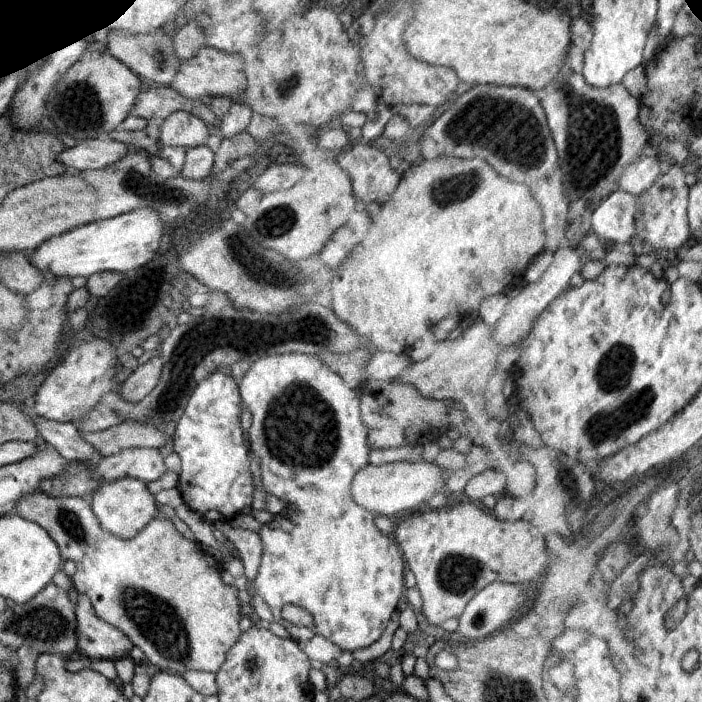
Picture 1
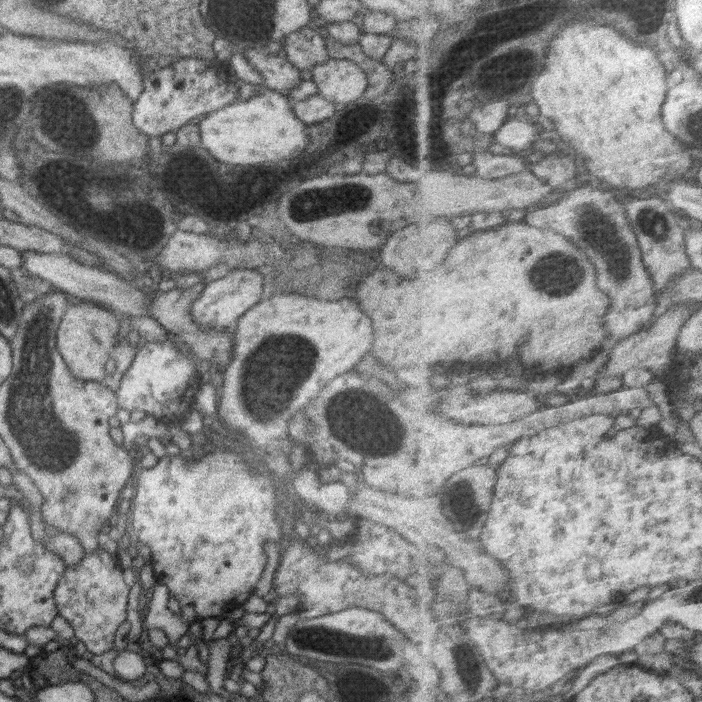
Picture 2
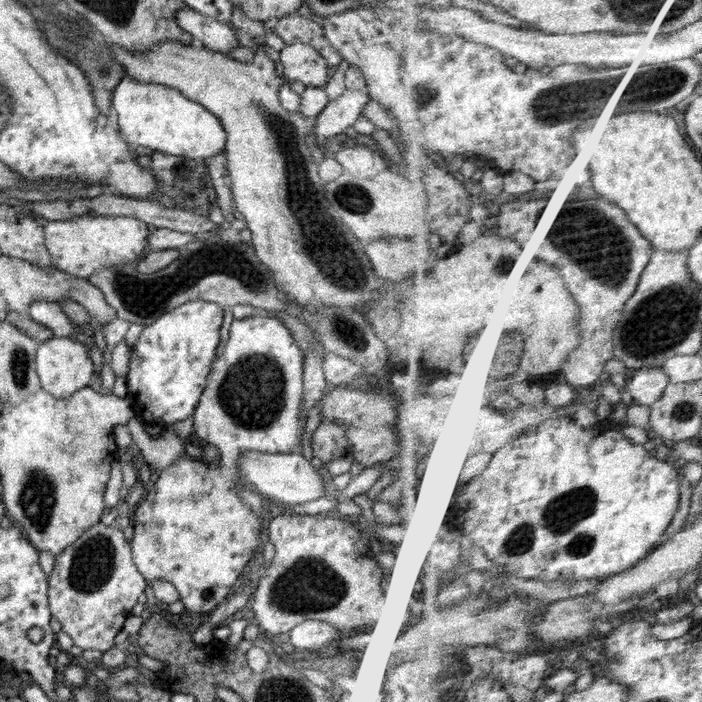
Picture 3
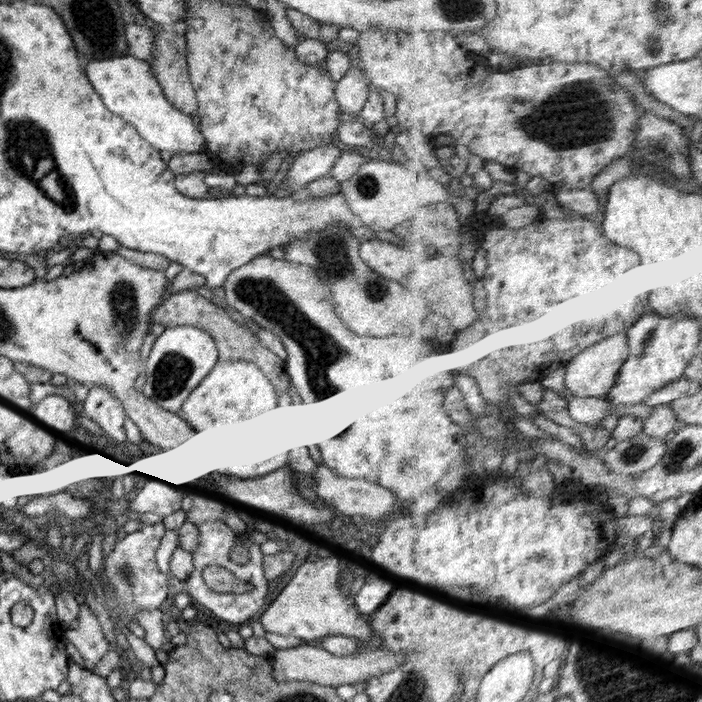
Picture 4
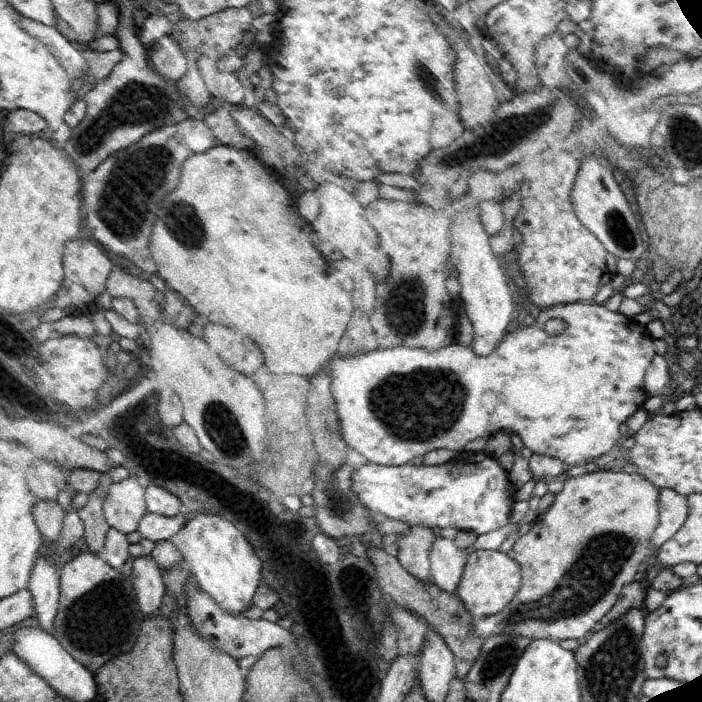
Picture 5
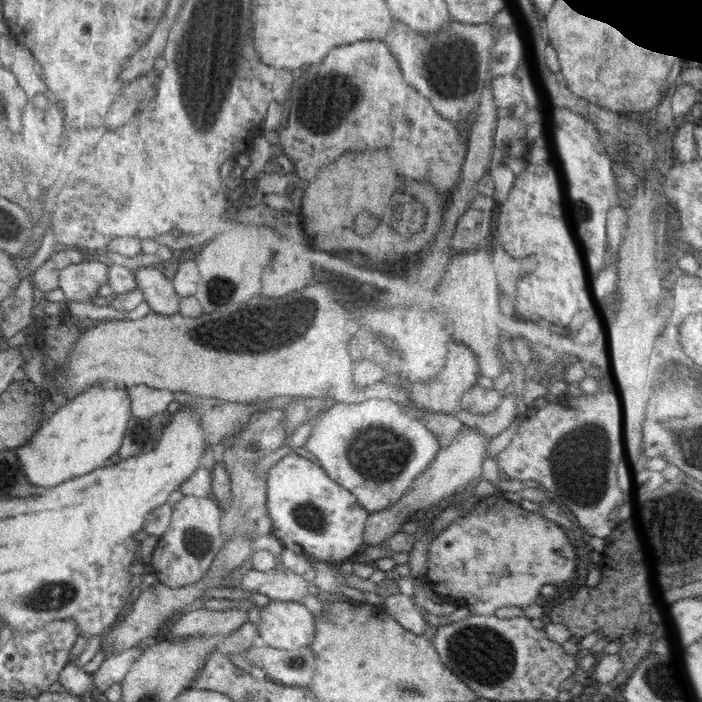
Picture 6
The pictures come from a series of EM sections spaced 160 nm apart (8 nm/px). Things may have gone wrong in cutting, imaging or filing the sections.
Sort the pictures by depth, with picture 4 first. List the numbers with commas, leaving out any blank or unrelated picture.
4, 6, 3, 1, 5, 2

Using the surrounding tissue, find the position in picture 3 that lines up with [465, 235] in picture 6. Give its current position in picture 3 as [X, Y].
[502, 411]

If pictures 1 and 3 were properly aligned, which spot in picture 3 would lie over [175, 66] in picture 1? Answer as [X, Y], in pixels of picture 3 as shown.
[338, 9]

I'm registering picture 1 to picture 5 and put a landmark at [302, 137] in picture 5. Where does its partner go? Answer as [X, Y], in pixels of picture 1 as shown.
[564, 295]

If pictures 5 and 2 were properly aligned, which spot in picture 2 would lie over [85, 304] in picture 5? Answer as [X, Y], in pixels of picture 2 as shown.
[526, 145]

